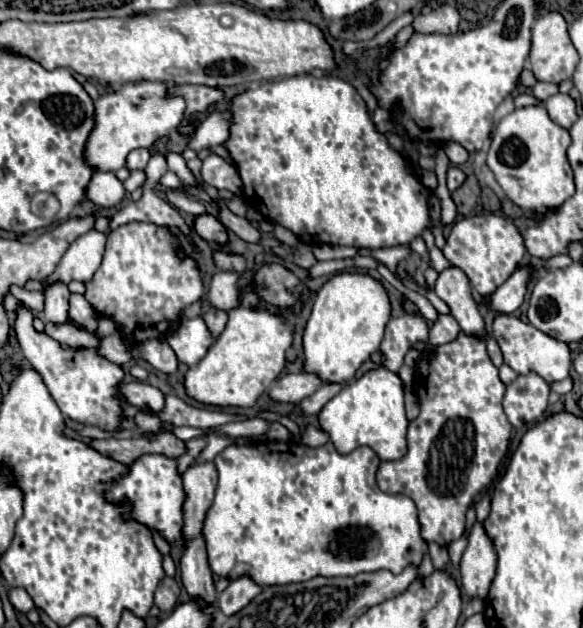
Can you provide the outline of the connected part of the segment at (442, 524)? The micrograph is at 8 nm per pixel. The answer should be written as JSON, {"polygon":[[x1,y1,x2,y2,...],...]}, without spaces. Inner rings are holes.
{"polygon":[[459,332,459,336,447,344,437,346,431,352,423,352,421,360,415,366,415,380,417,380,417,400,419,400,419,416,409,422,407,442,409,450,399,460,381,462,377,468,377,486,383,492,391,494,405,494,409,496,417,510,421,522,421,536,427,542,437,542,439,546,449,546,457,540,465,530,465,514,473,498,491,484,497,474,497,468,509,448,511,424,503,414,503,394,505,384,497,376,497,368,493,366,485,338,469,336]]}

